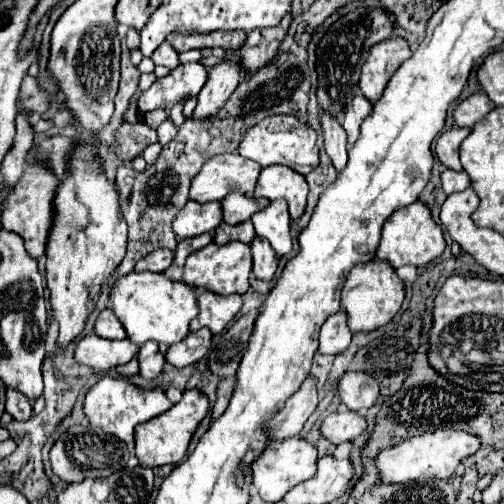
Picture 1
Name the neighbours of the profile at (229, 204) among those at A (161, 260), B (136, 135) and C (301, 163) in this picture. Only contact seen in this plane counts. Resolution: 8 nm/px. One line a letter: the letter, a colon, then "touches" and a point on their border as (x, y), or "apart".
A: apart
B: apart
C: apart

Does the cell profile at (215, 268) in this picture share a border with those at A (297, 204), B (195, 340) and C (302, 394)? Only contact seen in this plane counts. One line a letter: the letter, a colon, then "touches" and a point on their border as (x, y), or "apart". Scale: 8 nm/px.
A: apart
B: apart
C: apart

